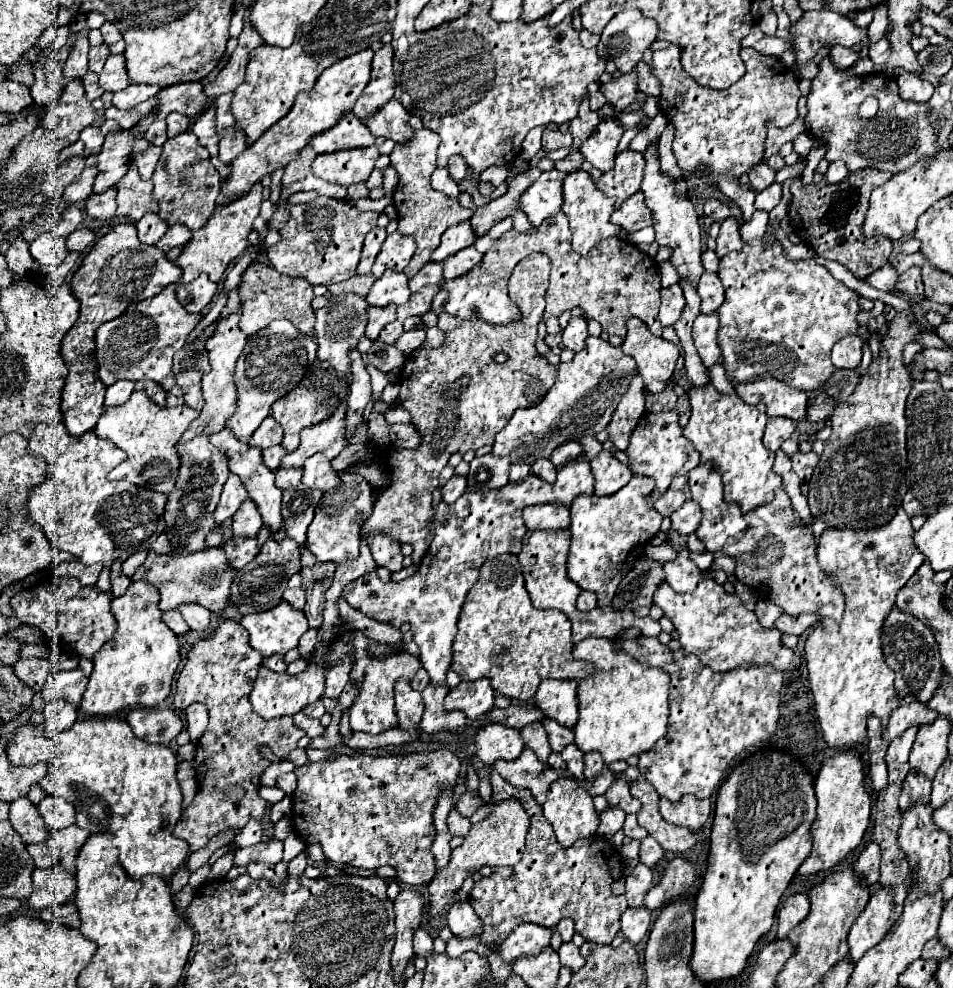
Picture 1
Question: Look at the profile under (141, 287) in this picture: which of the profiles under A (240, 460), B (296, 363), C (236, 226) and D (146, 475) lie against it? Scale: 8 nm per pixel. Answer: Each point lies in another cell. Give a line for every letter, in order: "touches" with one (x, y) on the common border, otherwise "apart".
A: apart
B: apart
C: touches (181, 270)
D: touches (98, 418)

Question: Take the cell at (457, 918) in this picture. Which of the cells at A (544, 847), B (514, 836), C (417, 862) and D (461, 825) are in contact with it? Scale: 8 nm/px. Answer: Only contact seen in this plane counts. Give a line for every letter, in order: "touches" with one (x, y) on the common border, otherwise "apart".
A: touches (477, 916)
B: touches (447, 907)
C: apart
D: apart

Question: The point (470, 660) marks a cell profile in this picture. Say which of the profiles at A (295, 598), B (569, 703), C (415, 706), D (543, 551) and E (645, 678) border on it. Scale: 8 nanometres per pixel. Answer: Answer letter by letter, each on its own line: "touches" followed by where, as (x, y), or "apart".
A: apart
B: touches (552, 678)
C: apart
D: touches (529, 595)
E: touches (583, 660)

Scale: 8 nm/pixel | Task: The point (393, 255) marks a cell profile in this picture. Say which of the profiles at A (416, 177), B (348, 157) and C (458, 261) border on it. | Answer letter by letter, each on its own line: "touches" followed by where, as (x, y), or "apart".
A: touches (415, 247)
B: apart
C: apart

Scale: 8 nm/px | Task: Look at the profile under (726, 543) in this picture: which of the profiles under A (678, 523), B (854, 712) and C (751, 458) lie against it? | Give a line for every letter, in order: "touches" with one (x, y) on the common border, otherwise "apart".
A: touches (700, 511)
B: touches (838, 587)
C: touches (735, 502)

